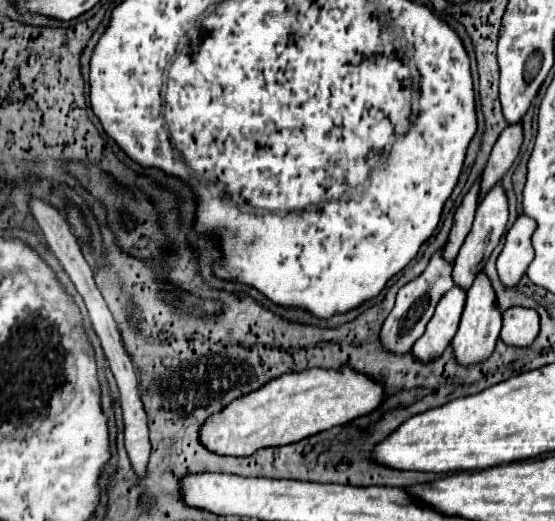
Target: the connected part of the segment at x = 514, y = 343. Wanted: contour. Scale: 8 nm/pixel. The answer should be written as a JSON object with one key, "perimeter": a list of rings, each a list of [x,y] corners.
{"perimeter":[[[511,307],[503,313],[501,341],[511,347],[529,347],[539,335],[539,315],[533,309]]]}

